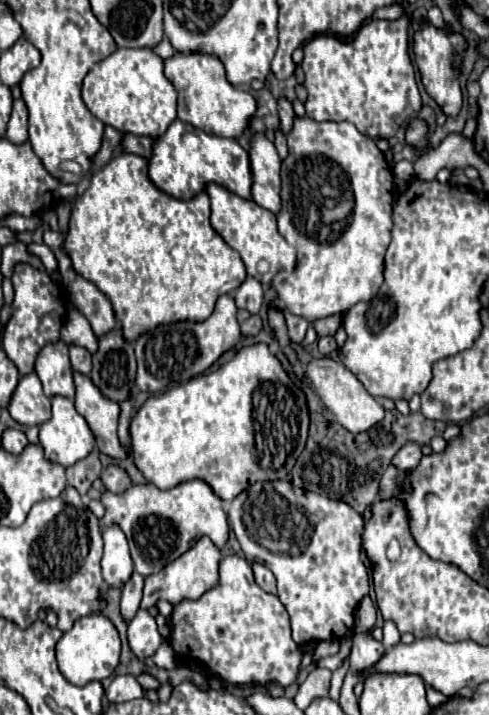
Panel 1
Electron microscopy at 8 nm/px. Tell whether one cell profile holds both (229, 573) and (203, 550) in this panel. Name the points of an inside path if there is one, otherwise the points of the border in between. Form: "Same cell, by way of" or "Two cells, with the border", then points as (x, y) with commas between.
Two cells, with the border (173, 604), (186, 599), (198, 600), (204, 593), (218, 585), (219, 568), (223, 556)

